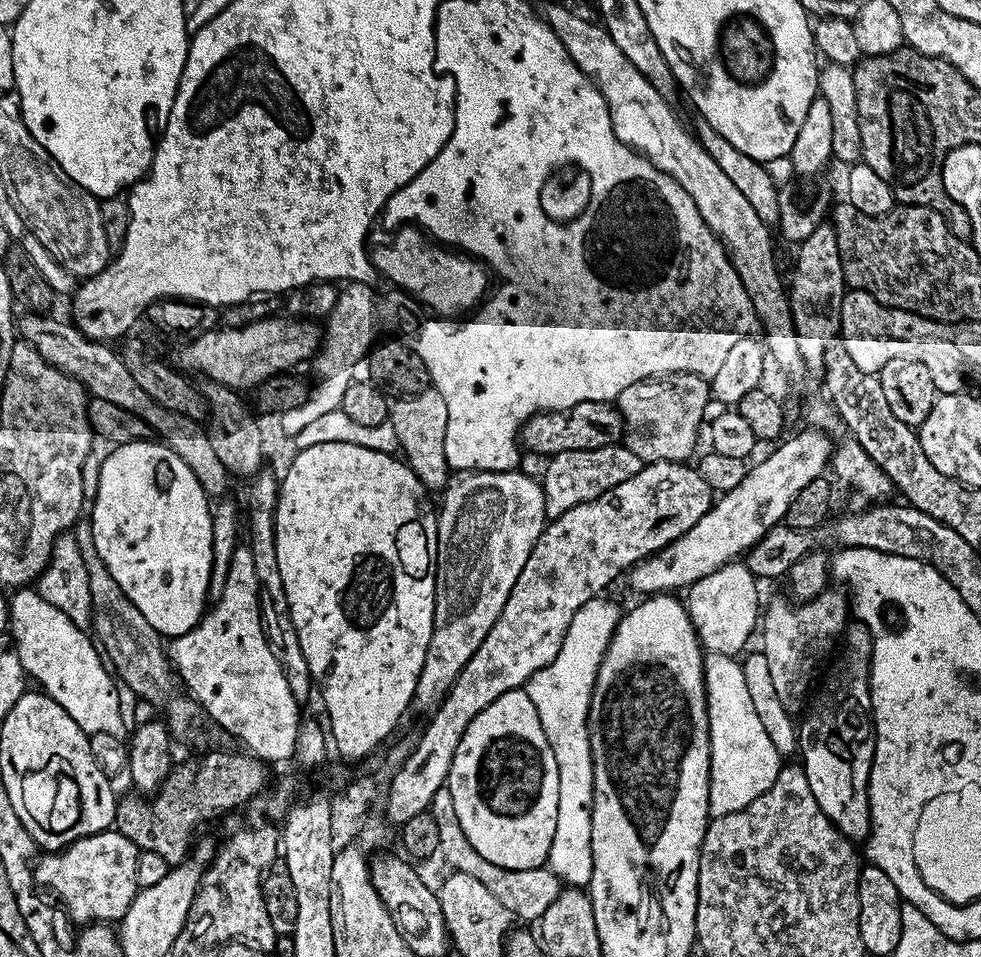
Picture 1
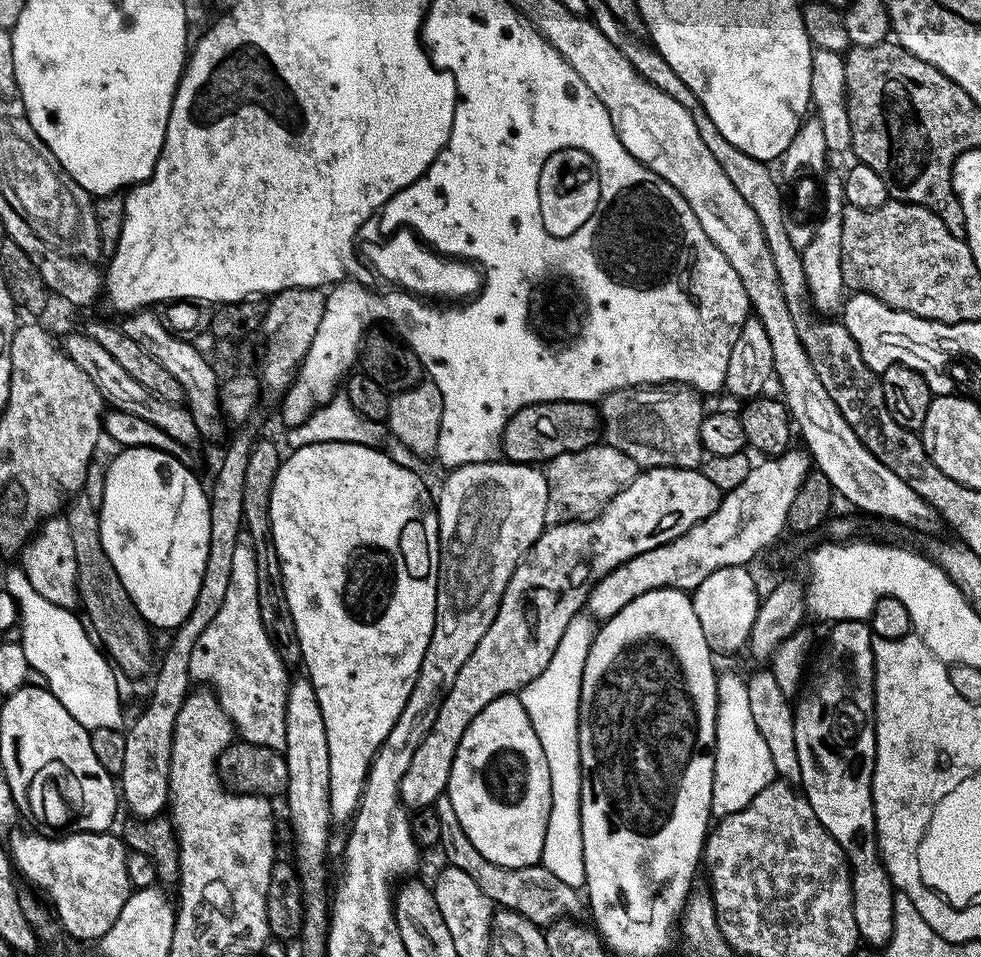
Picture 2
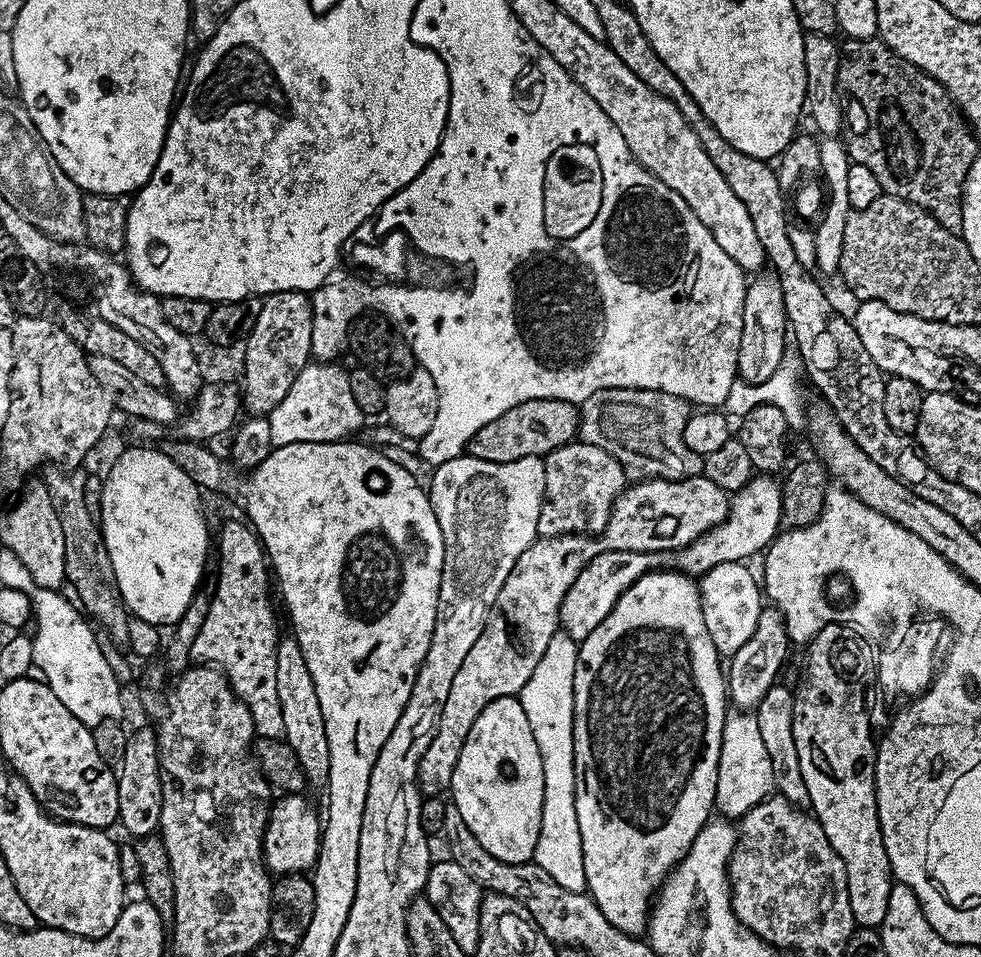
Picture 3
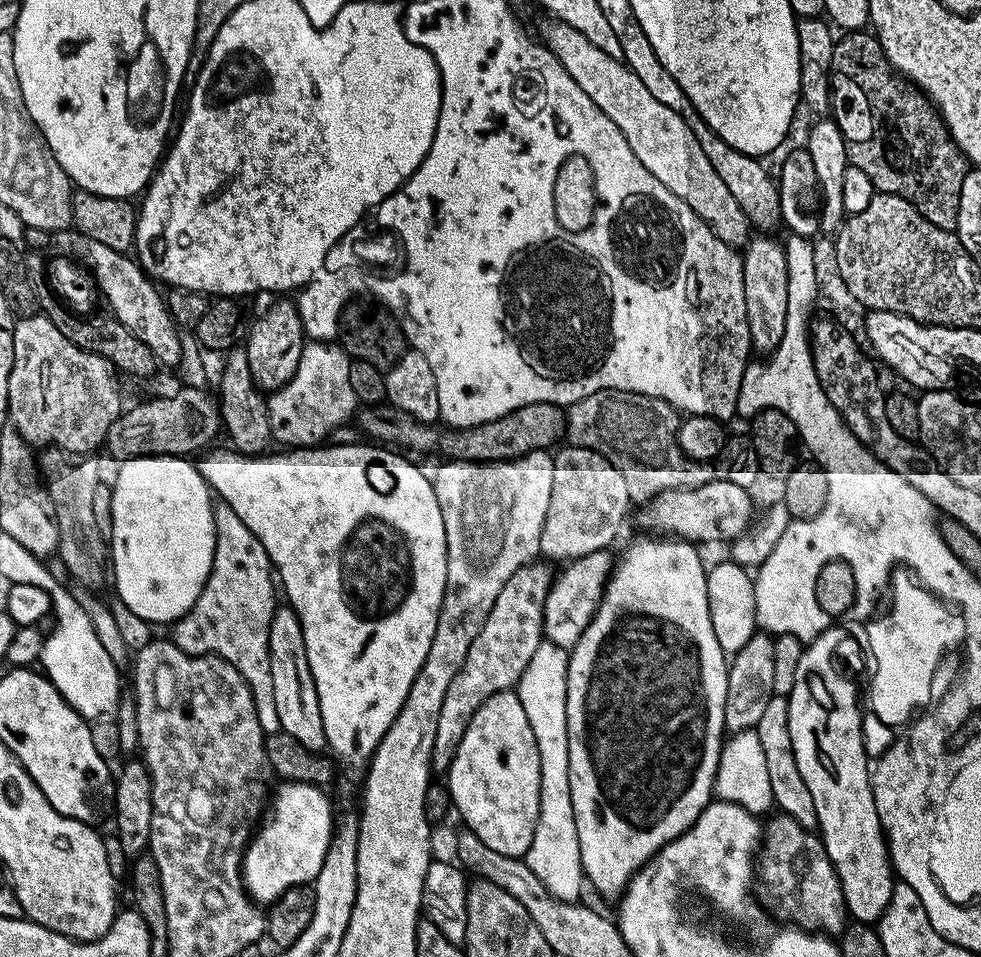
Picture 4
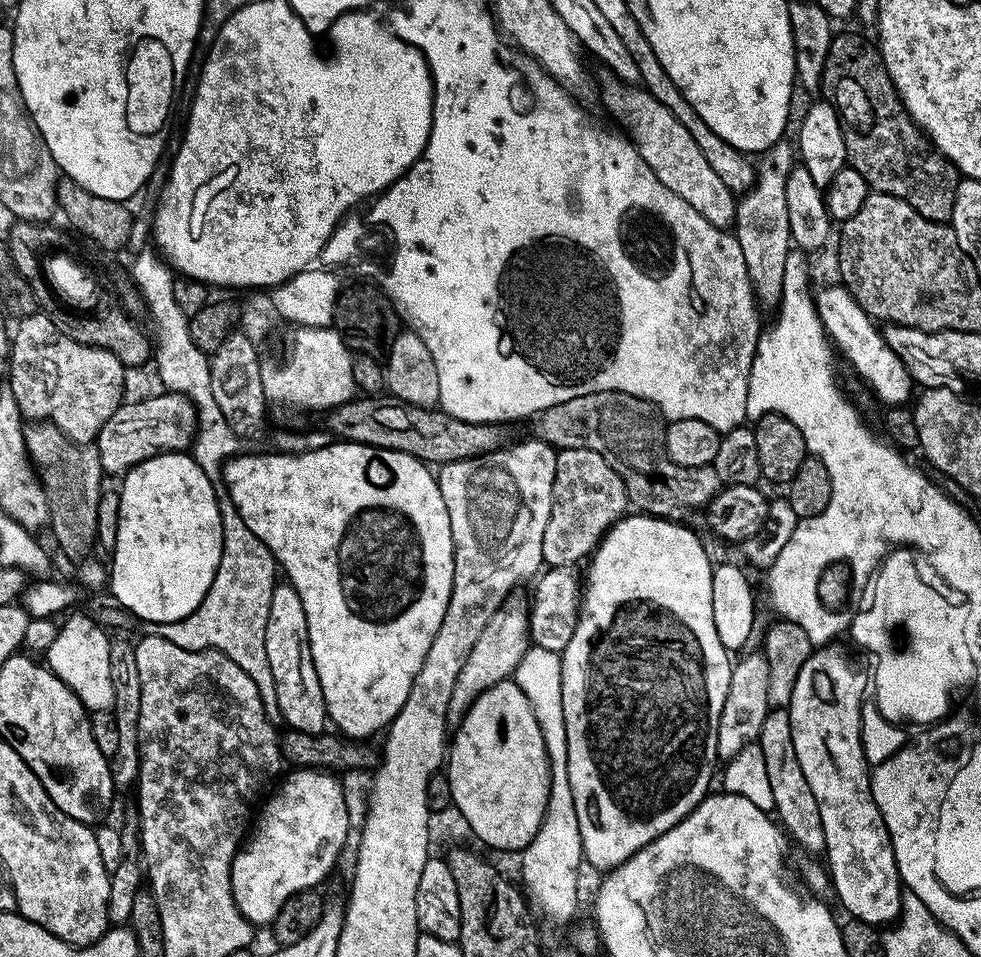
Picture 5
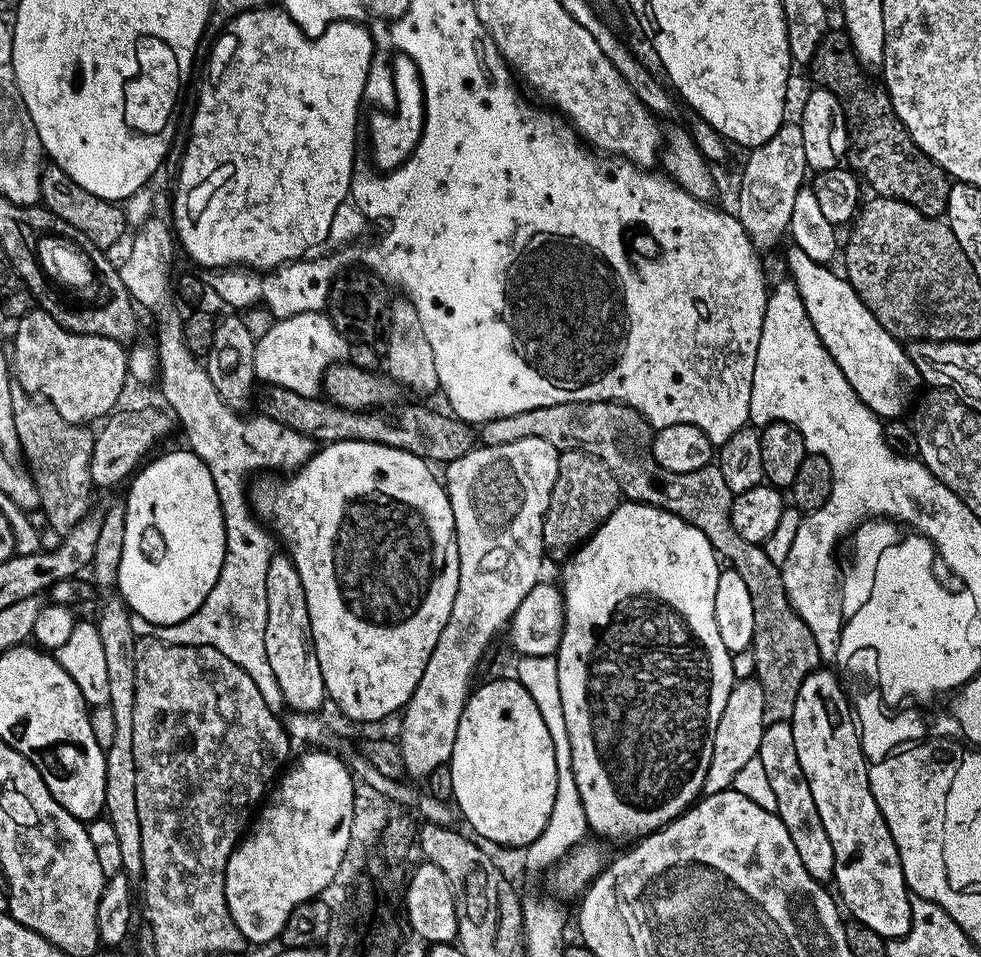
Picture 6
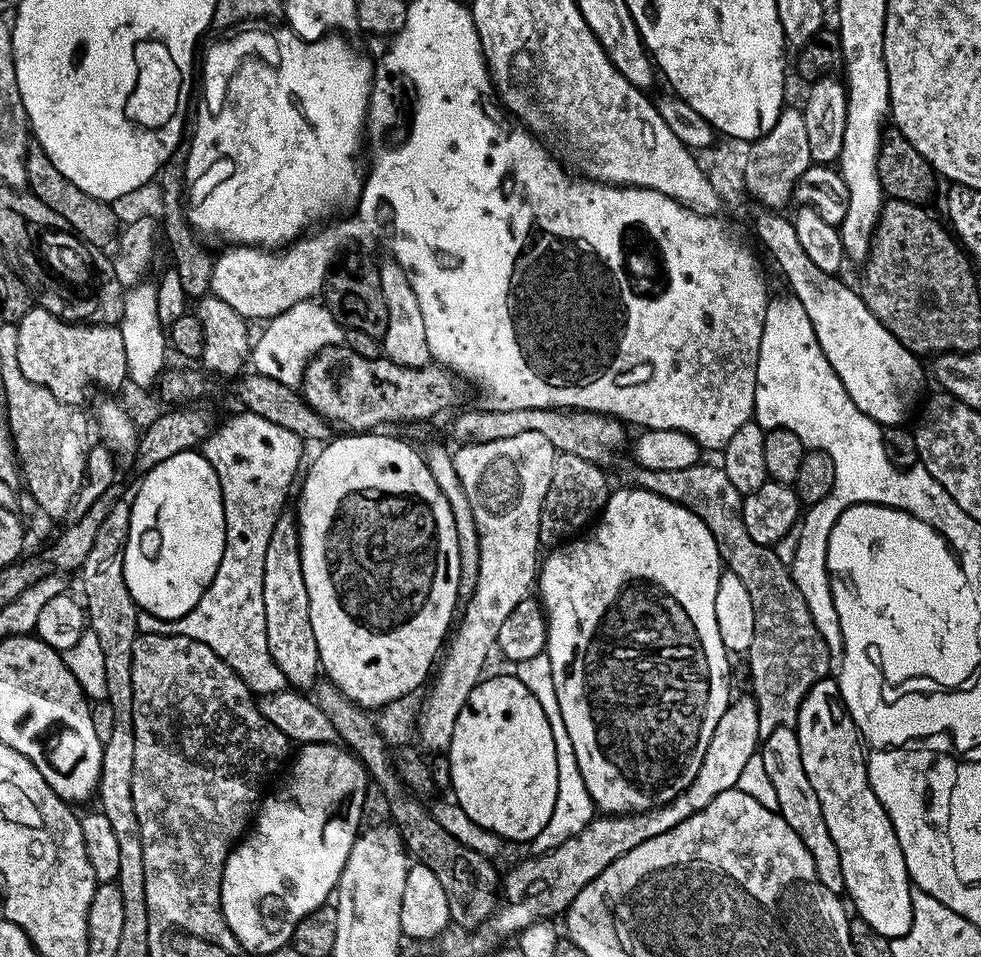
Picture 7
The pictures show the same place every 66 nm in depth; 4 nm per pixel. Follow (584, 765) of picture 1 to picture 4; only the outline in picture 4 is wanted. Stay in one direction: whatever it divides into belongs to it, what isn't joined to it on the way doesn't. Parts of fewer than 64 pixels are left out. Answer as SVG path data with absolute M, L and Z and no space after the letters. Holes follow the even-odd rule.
M541 642L538 650L534 650L534 658L530 658L530 666L522 674L518 685L518 695L522 702L522 710L526 710L526 719L530 721L530 730L534 730L534 742L538 742L538 758L540 759L540 813L534 830L534 838L530 842L530 850L523 856L525 864L538 874L538 878L559 900L579 901L580 887L585 887L586 877L580 861L578 846L578 826L574 822L574 806L570 802L570 770L568 769L568 731L566 730L566 678L568 677L567 648L549 642Z

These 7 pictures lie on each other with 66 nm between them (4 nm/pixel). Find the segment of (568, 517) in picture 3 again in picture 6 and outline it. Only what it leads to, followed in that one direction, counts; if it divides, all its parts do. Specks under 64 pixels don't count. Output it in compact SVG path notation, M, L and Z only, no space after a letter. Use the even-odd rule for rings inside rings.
M560 452L558 458L558 478L554 478L554 490L550 494L550 506L544 519L544 550L545 553L563 557L580 547L589 536L602 527L604 520L622 502L622 493L614 474L601 460L595 456L587 456L585 452Z

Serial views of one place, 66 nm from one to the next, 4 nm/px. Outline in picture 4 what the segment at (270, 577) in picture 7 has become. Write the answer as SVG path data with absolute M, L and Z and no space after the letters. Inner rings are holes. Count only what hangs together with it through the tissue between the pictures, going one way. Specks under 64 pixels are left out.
M291 606L277 607L270 622L270 673L274 680L275 709L278 710L280 731L298 738L302 746L311 752L323 753L328 739L322 726L322 710L318 706L318 690L314 686L314 674L310 674L310 662L306 662L306 638L302 638L302 626L298 614Z

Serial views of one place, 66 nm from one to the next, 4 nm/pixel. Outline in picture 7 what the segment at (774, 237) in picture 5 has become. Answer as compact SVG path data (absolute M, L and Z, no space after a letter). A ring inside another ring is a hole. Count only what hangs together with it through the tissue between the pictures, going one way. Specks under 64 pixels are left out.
M785 107L778 122L774 122L774 126L770 126L770 130L764 136L751 141L751 145L750 158L747 159L745 170L747 195L769 209L783 209L783 204L795 193L800 176L814 162L810 154L810 138L806 134L806 118L803 111L799 107Z

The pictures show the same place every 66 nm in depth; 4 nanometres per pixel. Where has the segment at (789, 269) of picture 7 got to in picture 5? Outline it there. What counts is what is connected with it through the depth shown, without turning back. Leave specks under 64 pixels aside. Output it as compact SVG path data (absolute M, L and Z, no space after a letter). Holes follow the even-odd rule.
M843 285L819 287L814 294L816 309L824 331L835 349L848 360L857 374L889 407L905 405L914 387L908 367L889 348L884 335L871 316L865 314Z

